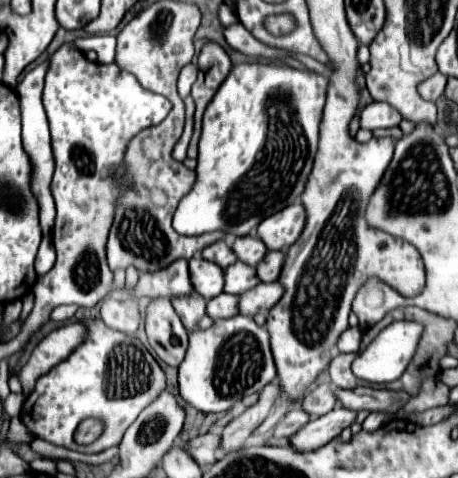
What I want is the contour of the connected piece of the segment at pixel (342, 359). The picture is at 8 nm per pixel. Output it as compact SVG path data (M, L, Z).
M341 353L333 357L333 361L329 363L331 385L341 387L341 389L355 389L357 385L365 385L361 379L357 379L351 373L351 361L353 361L353 353Z

